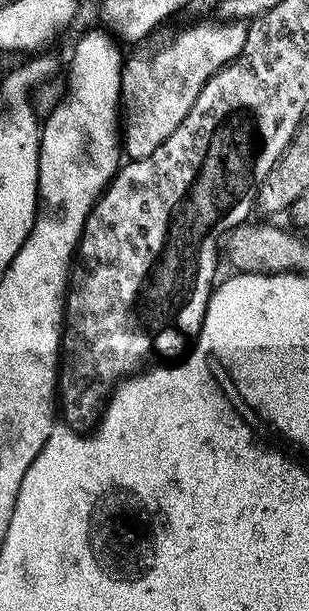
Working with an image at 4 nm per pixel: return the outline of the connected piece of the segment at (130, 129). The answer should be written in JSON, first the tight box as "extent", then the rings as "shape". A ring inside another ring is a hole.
{"extent":[121,20,247,160],"shape":[[[199,20],[171,37],[161,46],[149,48],[140,45],[131,56],[124,59],[121,78],[121,143],[128,159],[140,160],[148,157],[177,130],[184,118],[193,108],[197,95],[205,82],[225,65],[235,60],[244,49],[247,41],[247,24],[244,21],[222,22],[218,20]]]}

